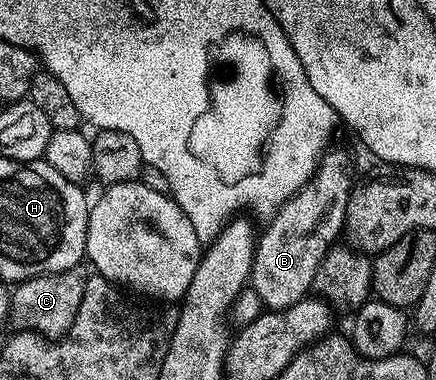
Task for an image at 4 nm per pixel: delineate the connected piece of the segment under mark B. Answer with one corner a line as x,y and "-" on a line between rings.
332,148
321,154
311,180
271,215
272,223
262,230
256,244
250,279
251,289
258,292
268,310
285,310
309,297
318,264
339,239
340,229
345,229
344,217
353,189
352,162
347,152

